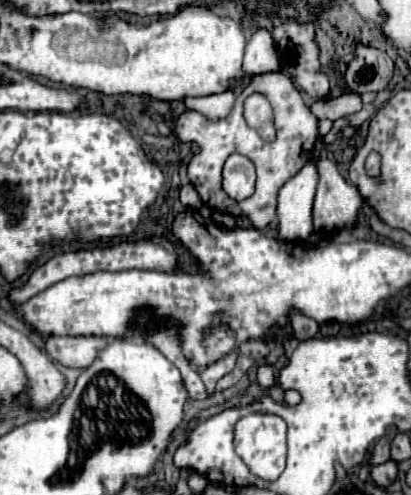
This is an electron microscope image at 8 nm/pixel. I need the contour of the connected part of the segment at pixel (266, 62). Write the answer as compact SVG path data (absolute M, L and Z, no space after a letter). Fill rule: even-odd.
M256 30L246 44L244 52L244 64L242 70L252 76L252 74L264 74L264 72L276 72L280 70L280 52L276 48L274 38L266 30Z

